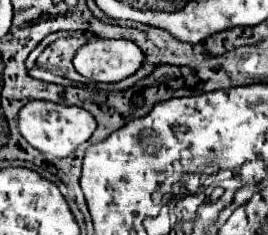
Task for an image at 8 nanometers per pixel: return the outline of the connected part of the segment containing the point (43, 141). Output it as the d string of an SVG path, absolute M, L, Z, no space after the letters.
M31 100L27 108L19 112L19 132L27 142L37 148L43 154L51 154L55 158L65 158L75 152L75 148L91 138L97 124L93 116L77 106L61 106L55 102L43 102L43 100Z

